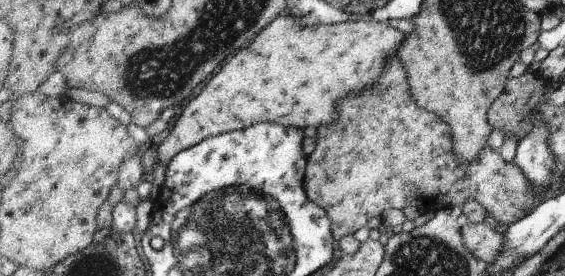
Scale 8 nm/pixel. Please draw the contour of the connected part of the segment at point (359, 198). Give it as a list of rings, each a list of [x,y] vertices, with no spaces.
[[[396,55],[387,60],[378,82],[355,94],[355,98],[347,98],[343,104],[339,104],[339,120],[321,124],[317,134],[315,151],[306,158],[304,184],[307,197],[327,208],[331,224],[334,225],[336,242],[346,238],[347,234],[354,235],[361,226],[368,226],[369,216],[381,214],[377,210],[417,205],[421,213],[436,213],[448,207],[461,206],[467,200],[477,200],[489,215],[489,222],[501,222],[507,226],[522,220],[543,202],[542,198],[533,196],[534,188],[521,173],[521,168],[514,162],[507,162],[489,144],[483,148],[478,159],[461,162],[453,152],[451,126],[441,116],[421,108],[415,102],[406,68]]]

